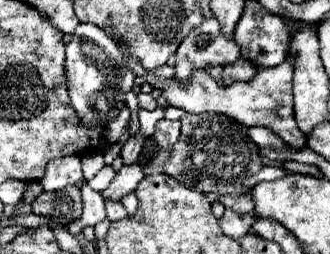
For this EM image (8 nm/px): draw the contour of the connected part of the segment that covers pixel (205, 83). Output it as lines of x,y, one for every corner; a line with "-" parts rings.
117,43
117,47
121,47
121,53
125,55
125,61
129,61
129,67
133,67
135,75
145,77
145,81
149,85
153,85
155,89
163,87
161,95
167,99
169,105
181,107
187,113
197,113
197,115
199,113
221,113
221,115
227,115
227,117
239,121
241,125
247,125
247,127
257,125
257,127
265,127
265,129
273,131
291,149
301,151
307,147
305,135
301,133
301,129
297,127
297,121
293,117
293,93
291,93
293,63
291,63
291,57
287,57
285,63
281,63
279,67
267,67
261,73
257,73
253,79
243,81
243,83
233,83
233,85
223,87
209,75
208,70
200,69
193,73
187,81
187,85
181,85
175,79
155,79
151,75
151,71
141,71
141,65
129,55
125,43

